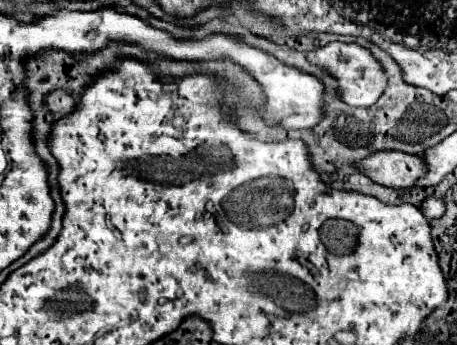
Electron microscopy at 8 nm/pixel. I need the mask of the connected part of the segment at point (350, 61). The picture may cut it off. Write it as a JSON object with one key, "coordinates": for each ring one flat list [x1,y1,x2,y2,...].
{"coordinates":[[328,43,326,47,310,51,308,59,310,63,326,67,334,77,338,77,342,101,352,107,372,107,384,95,384,89,388,85,388,77,380,61,358,43]]}

